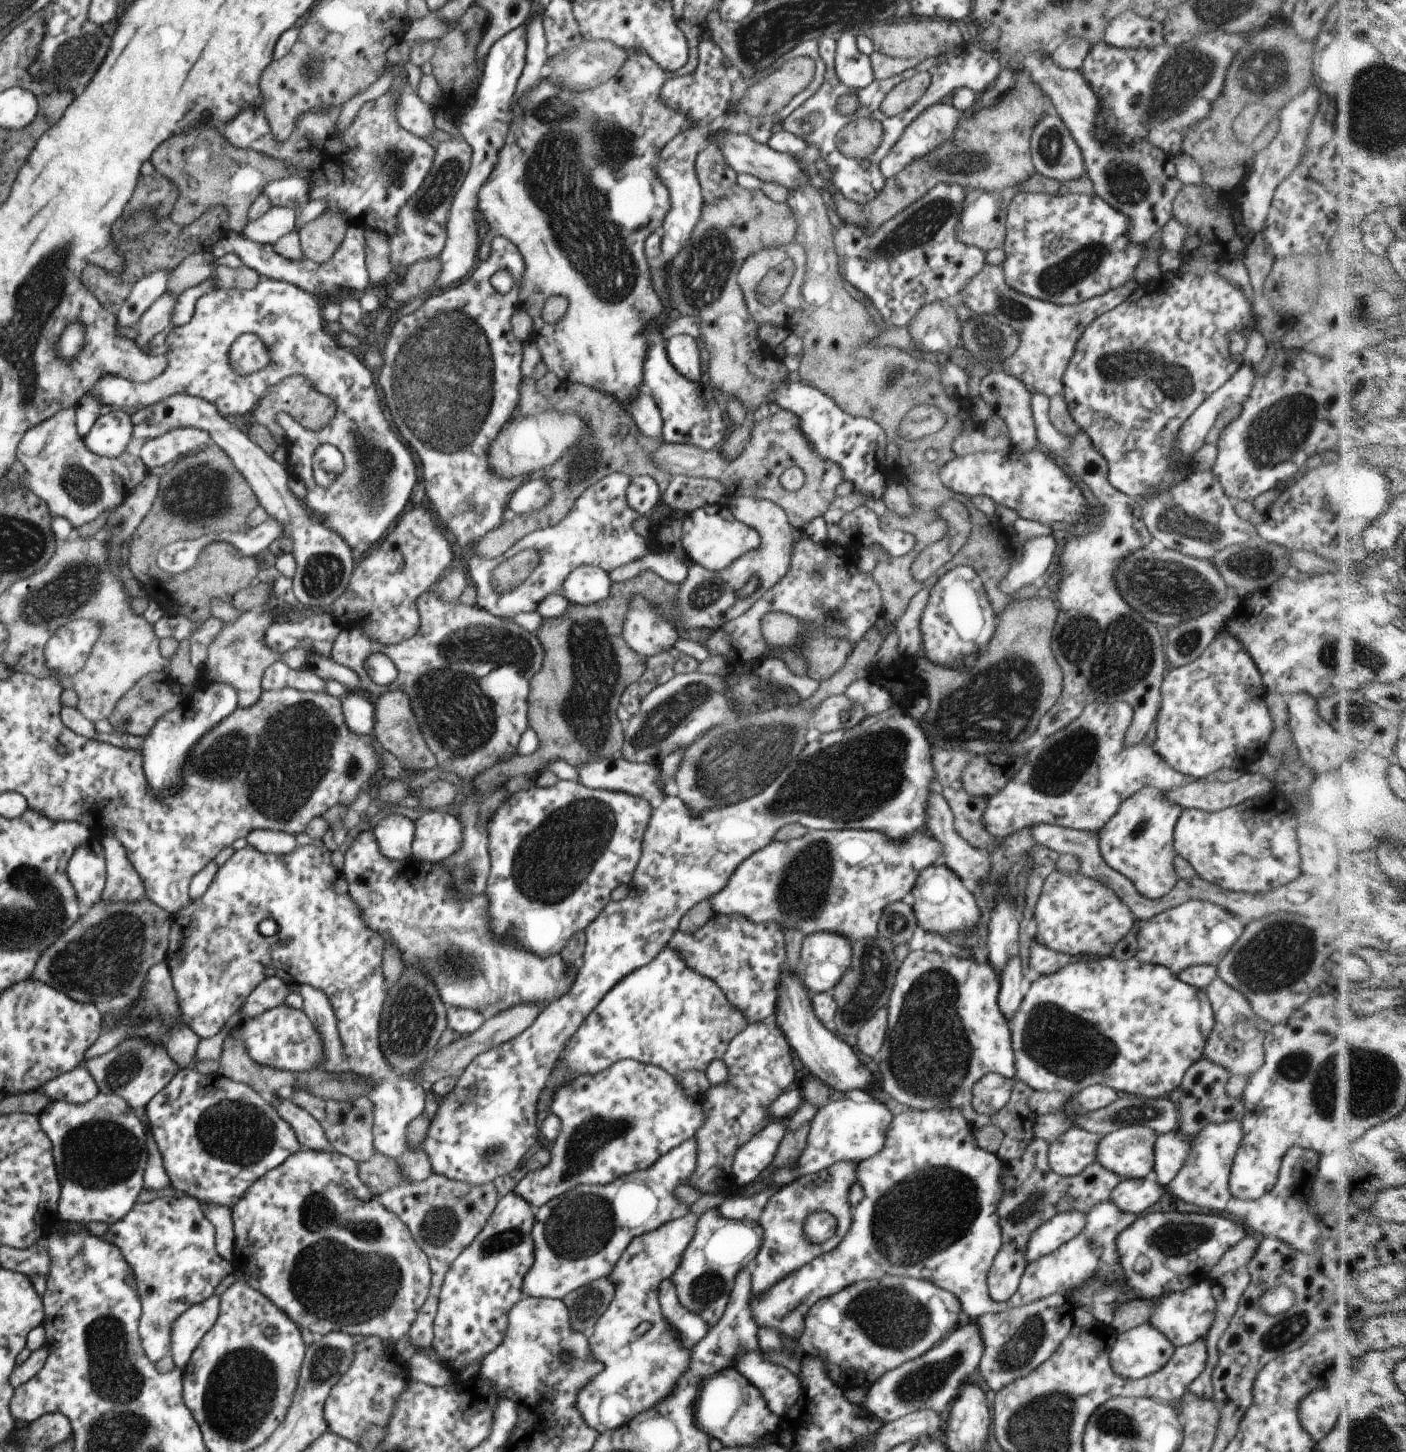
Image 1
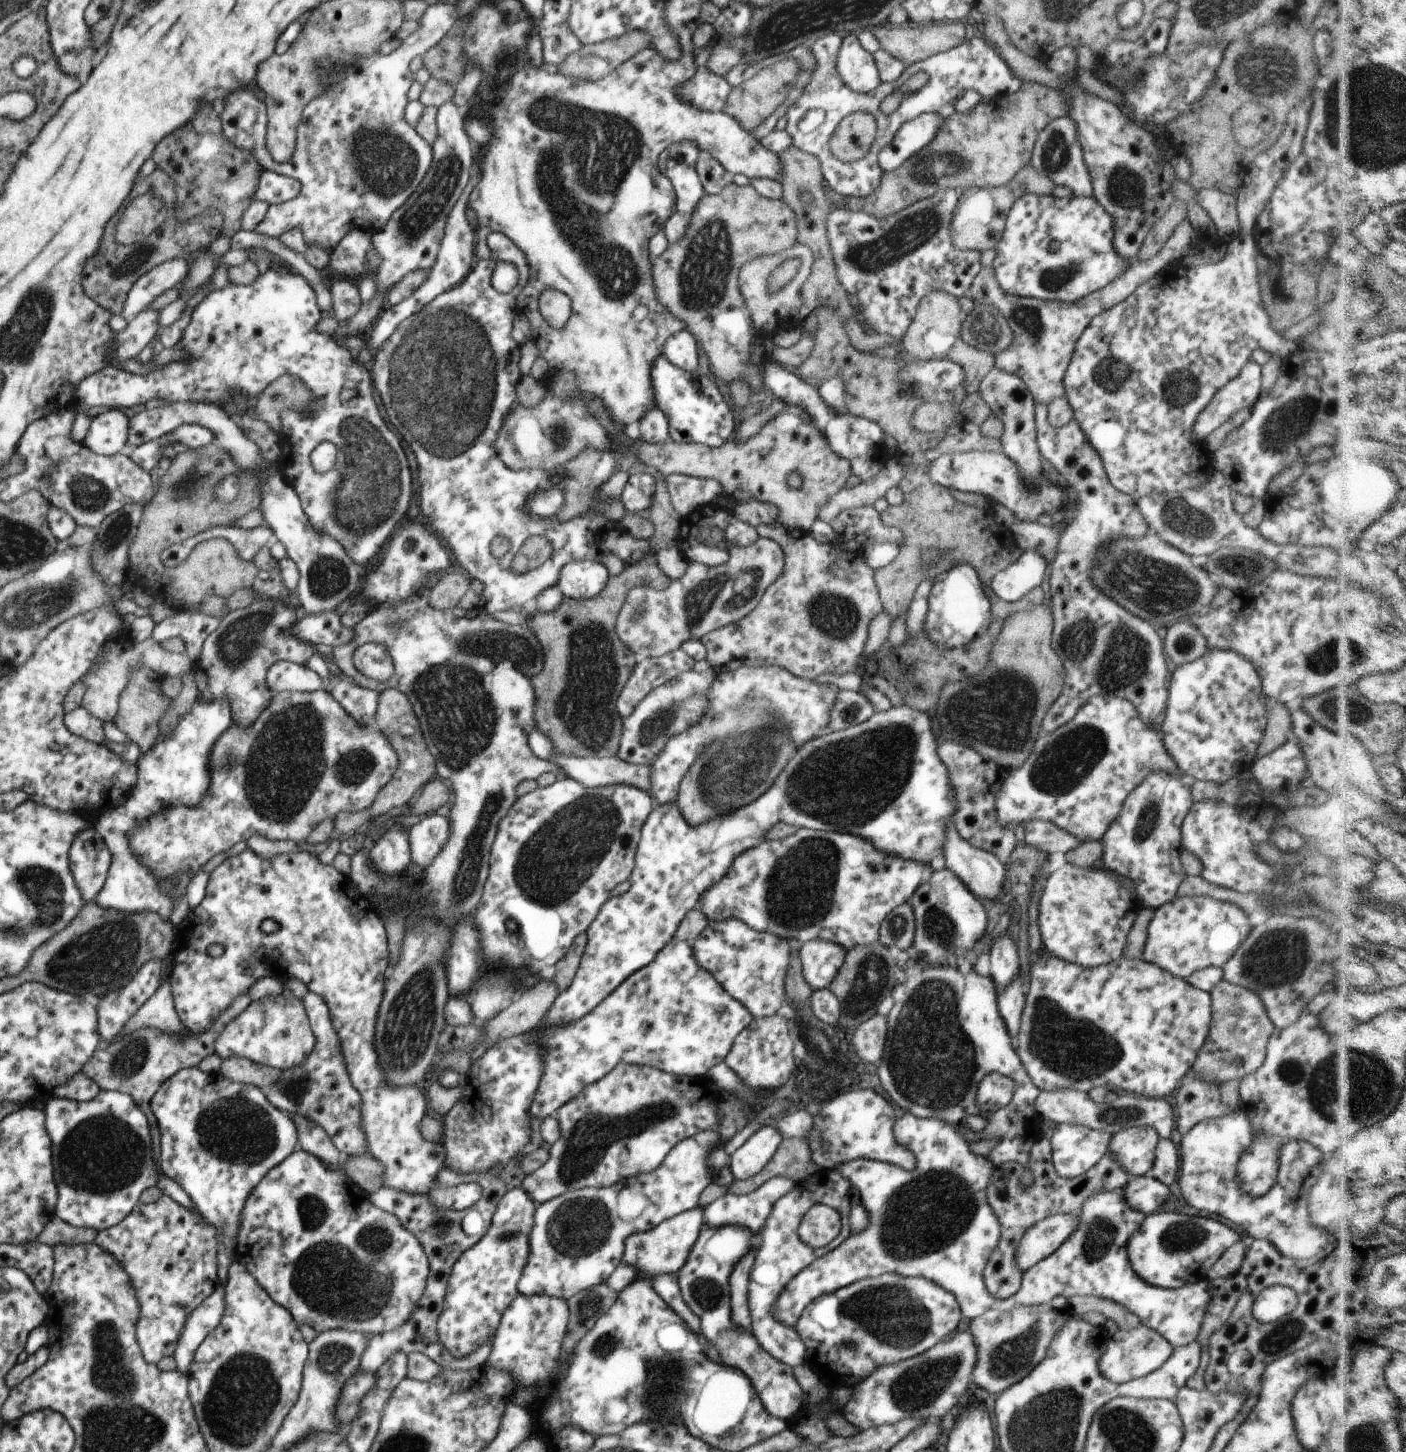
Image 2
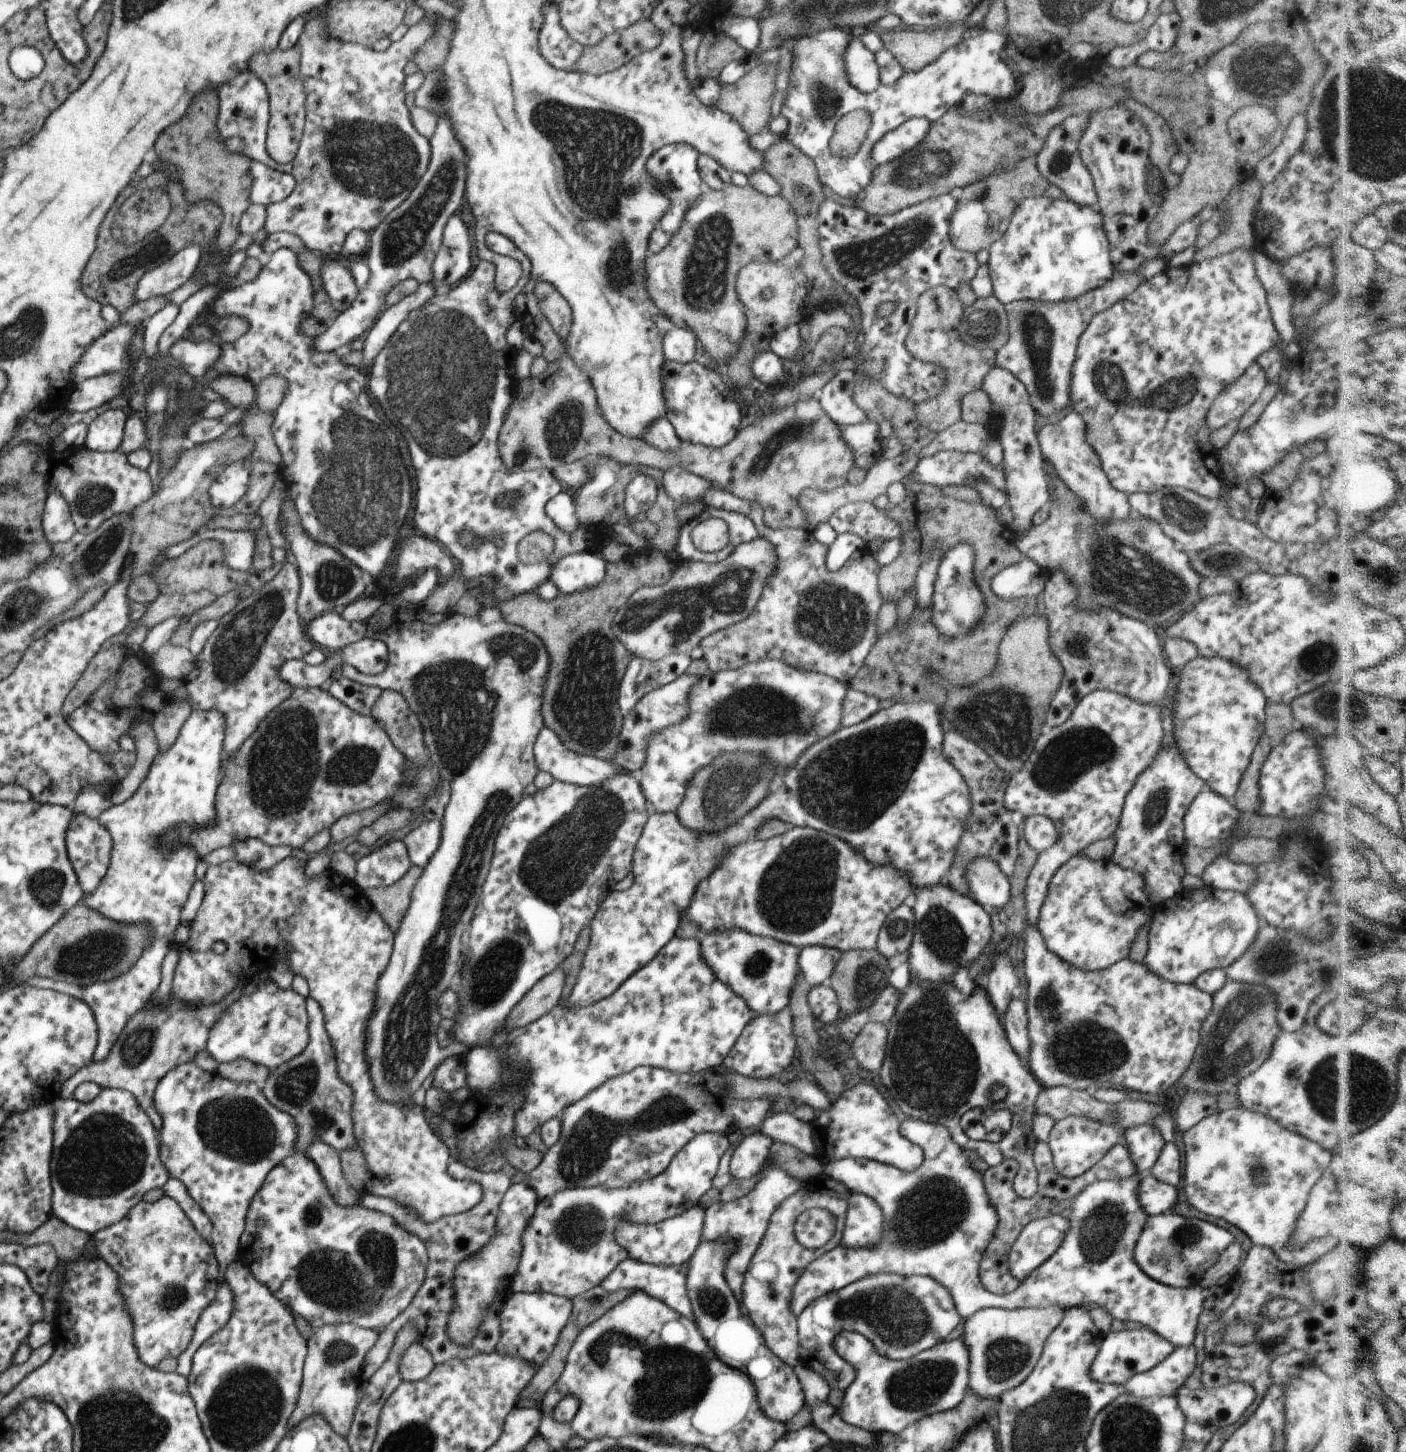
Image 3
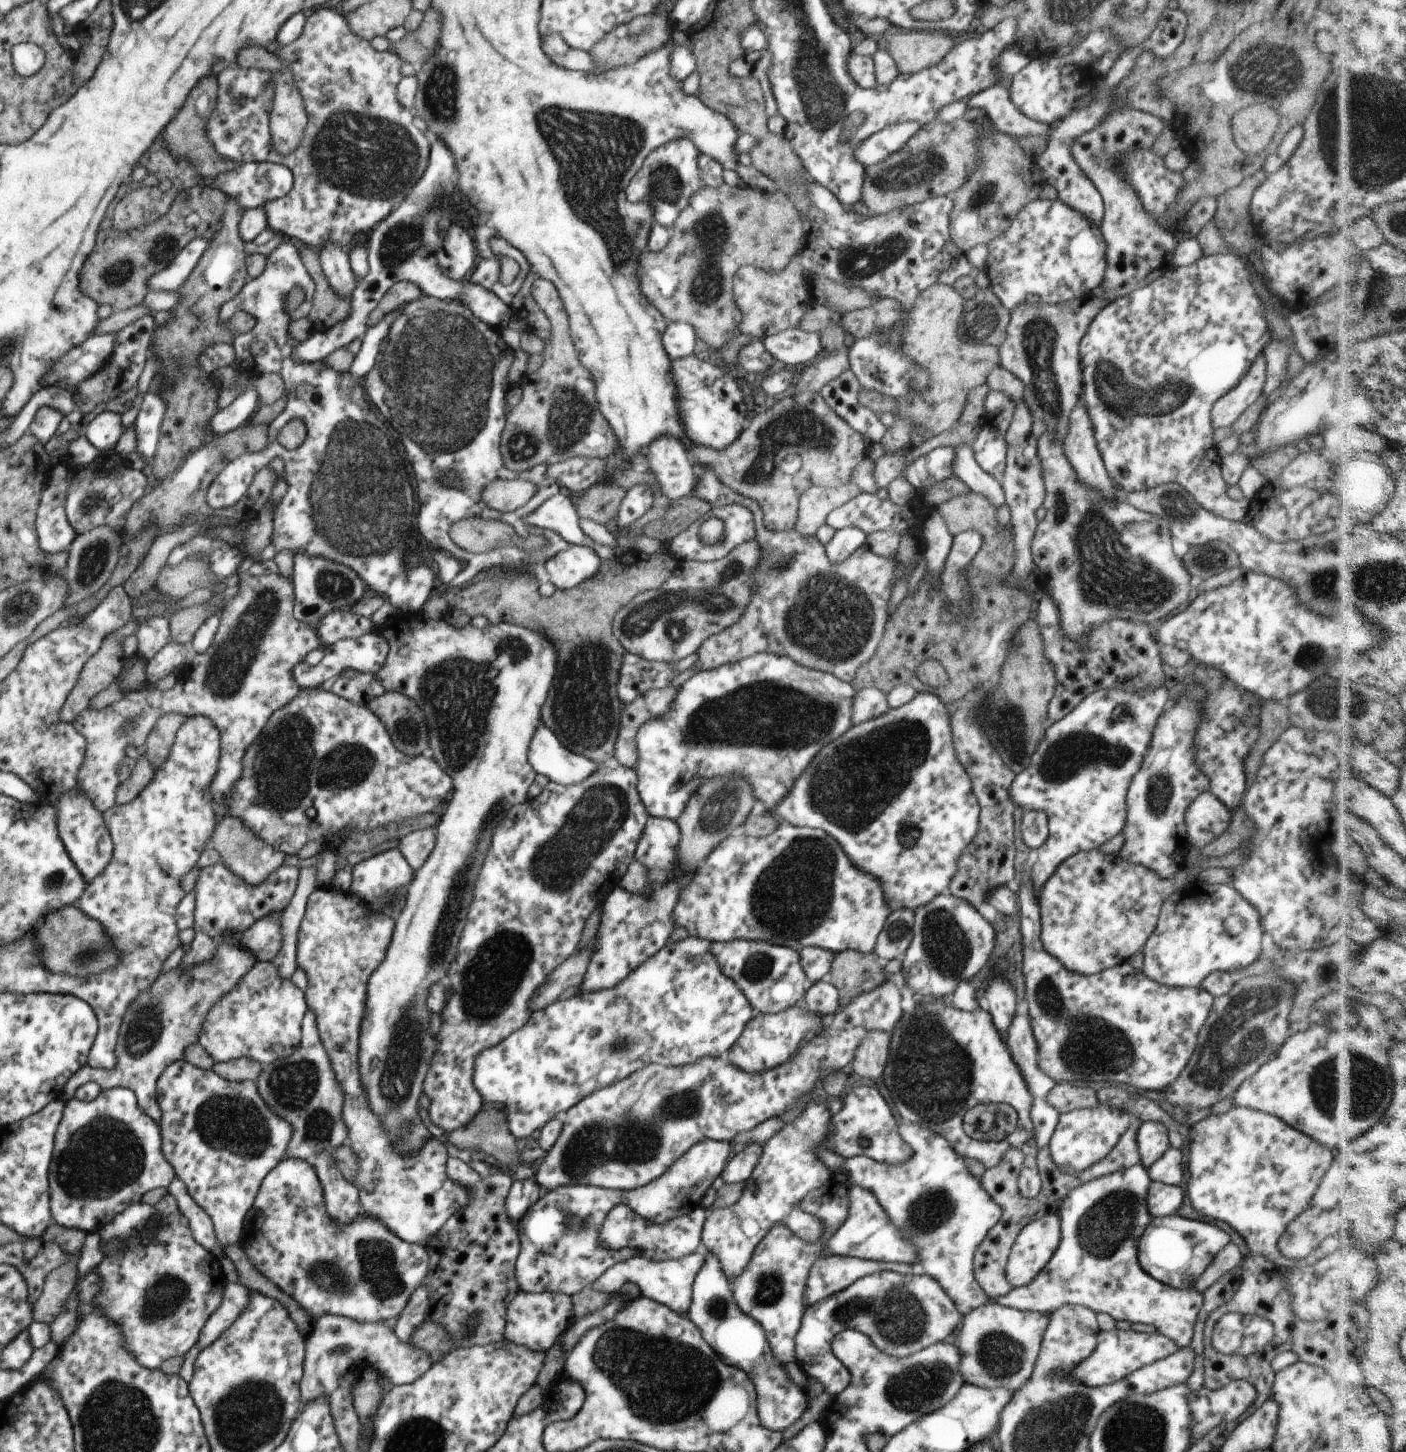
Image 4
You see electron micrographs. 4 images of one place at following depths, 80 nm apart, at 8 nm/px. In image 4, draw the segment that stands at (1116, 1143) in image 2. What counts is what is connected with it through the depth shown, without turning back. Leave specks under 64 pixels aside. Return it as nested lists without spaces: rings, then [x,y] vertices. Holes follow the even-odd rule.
[[[1141,1121],[1135,1134],[1139,1164],[1148,1169],[1170,1146],[1167,1129],[1160,1122]]]

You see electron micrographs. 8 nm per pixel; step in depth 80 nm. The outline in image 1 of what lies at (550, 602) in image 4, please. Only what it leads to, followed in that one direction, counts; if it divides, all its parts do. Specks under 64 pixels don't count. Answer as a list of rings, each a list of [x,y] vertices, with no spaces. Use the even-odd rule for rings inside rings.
[[[643,571],[637,576],[620,583],[610,583],[610,593],[598,603],[591,605],[570,604],[567,610],[556,619],[543,619],[541,626],[535,631],[544,655],[541,668],[529,679],[526,709],[528,727],[537,735],[538,747],[531,754],[514,754],[507,760],[502,760],[488,768],[484,768],[472,780],[472,787],[477,793],[490,795],[506,780],[516,775],[536,776],[551,762],[561,758],[569,762],[575,769],[584,765],[616,756],[622,745],[624,724],[617,718],[616,708],[619,706],[621,693],[645,672],[645,659],[634,653],[621,638],[621,629],[628,604],[634,595],[640,595],[661,615],[667,615],[668,620],[676,616],[672,607],[674,595],[677,594],[678,584],[668,583],[655,573]]]

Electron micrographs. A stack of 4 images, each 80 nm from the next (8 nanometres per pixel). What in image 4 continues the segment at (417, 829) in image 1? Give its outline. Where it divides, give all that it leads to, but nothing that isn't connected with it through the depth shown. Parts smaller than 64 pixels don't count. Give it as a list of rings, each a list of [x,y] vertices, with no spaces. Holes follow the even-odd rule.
[[[436,826],[409,832],[400,838],[398,849],[413,872],[423,866],[435,846]]]

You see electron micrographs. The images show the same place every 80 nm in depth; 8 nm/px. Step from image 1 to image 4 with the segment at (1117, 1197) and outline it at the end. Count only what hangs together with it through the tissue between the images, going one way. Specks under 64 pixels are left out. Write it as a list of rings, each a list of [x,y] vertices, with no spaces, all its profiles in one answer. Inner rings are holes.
[[[1151,1181],[1146,1190],[1145,1202],[1147,1212],[1152,1217],[1170,1215],[1183,1202],[1184,1190],[1178,1186],[1166,1185],[1159,1181]]]

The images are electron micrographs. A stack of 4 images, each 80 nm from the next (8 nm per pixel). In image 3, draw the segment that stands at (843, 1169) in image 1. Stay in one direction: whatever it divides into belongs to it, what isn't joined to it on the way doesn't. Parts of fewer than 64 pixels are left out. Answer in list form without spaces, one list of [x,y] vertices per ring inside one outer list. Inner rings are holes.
[[[822,1176],[803,1181],[798,1191],[785,1197],[769,1217],[765,1232],[745,1271],[741,1289],[743,1313],[753,1323],[761,1338],[764,1338],[765,1346],[787,1366],[794,1367],[799,1363],[800,1358],[796,1318],[792,1315],[789,1305],[792,1286],[805,1266],[819,1255],[838,1246],[850,1193],[850,1190],[841,1182],[828,1181]],[[803,1211],[817,1211],[834,1216],[834,1233],[822,1247],[806,1249],[794,1237],[795,1219]]]

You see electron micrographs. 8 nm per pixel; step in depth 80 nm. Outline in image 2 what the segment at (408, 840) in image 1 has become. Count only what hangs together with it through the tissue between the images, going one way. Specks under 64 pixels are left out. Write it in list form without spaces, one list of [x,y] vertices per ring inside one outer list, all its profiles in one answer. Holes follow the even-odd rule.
[[[391,825],[380,838],[370,844],[368,853],[378,871],[401,876],[401,872],[411,862],[408,832],[400,825]]]

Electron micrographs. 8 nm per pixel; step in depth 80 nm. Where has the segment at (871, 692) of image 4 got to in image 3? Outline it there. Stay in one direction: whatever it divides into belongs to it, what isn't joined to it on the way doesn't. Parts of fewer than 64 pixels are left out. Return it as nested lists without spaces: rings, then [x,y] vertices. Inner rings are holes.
[[[847,688],[842,700],[840,726],[850,727],[869,718],[879,710],[878,702],[874,695]]]

